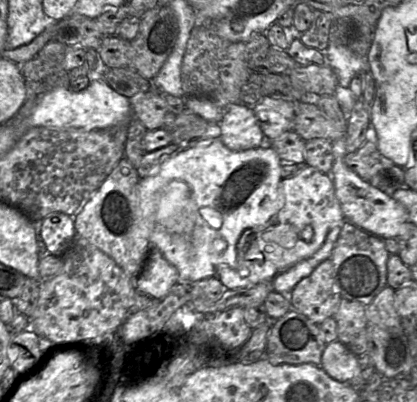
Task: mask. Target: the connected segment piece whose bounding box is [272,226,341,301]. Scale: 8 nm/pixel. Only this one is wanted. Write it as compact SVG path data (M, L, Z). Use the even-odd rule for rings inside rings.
M336 226L329 231L327 237L322 245L322 247L310 258L305 259L303 261L298 262L290 269L286 270L285 272L279 273L276 275L272 280L273 290L278 292L282 295L288 295L290 301L290 293L292 292L293 288L303 279L308 277L318 265L320 265L323 261L330 259L332 250L335 246L336 241L338 240L339 234L341 231L340 226Z

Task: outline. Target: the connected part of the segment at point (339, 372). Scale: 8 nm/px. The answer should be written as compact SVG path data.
M339 340L326 344L320 367L341 383L361 377L358 356Z

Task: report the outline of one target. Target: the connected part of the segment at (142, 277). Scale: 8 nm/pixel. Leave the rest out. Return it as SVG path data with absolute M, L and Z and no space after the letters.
M151 248L143 269L134 281L138 290L152 299L161 299L179 282L179 274L159 250Z

